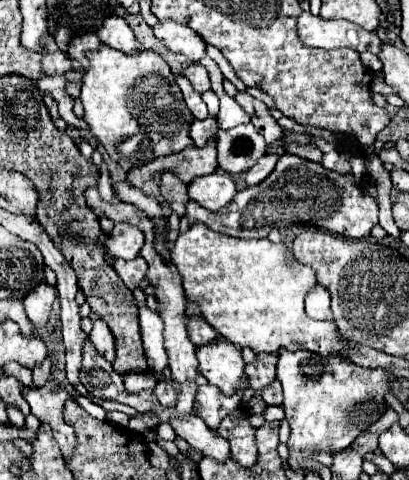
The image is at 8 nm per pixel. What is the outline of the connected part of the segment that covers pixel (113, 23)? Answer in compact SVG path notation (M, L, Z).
M109 16L101 28L95 32L99 36L99 40L115 50L121 50L125 54L141 50L137 38L133 36L133 30L129 28L129 24L125 22L125 18L119 16Z

